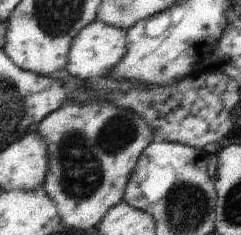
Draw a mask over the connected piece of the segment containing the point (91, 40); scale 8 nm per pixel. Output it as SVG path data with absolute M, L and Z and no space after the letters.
M99 21L90 23L71 42L64 74L82 82L108 77L109 72L122 60L127 51L126 33L126 30L120 30Z

